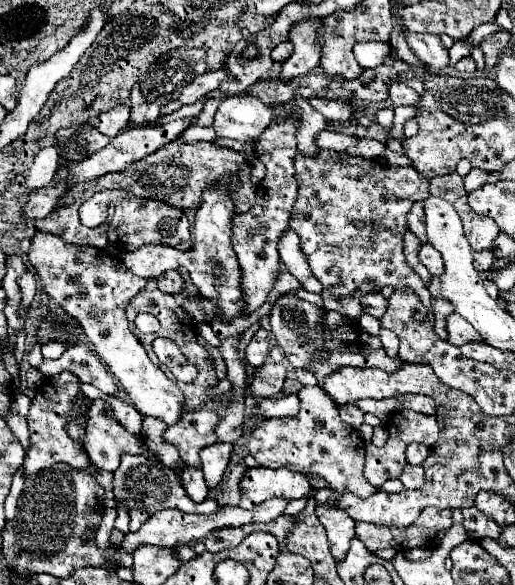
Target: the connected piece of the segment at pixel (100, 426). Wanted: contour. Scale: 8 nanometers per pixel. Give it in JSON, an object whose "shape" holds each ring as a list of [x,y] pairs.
{"shape":[[[93,400],[89,408],[87,444],[83,444],[83,450],[95,466],[109,472],[115,472],[119,468],[119,458],[125,452],[157,458],[143,436],[127,432],[115,420],[113,410],[105,400]]]}

